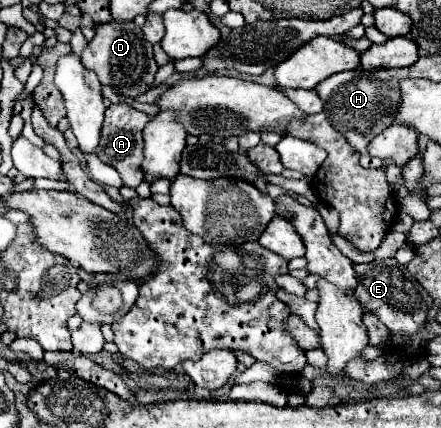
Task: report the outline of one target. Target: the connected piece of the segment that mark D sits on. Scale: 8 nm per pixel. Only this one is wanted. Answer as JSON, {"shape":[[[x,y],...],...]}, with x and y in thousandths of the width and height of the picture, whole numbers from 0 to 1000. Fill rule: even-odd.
{"shape":[[[286,47],[277,56],[268,51],[240,51],[213,61],[213,89],[195,103],[181,136],[195,159],[222,173],[231,196],[254,201],[263,220],[308,229],[313,220],[336,210],[336,196],[349,192],[349,173],[358,164],[354,140],[345,131],[345,103],[327,93],[322,65],[313,65],[304,51]]]}

